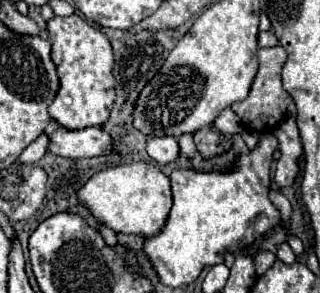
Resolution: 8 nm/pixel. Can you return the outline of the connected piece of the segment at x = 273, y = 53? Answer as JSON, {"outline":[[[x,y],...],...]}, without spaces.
{"outline":[[[274,46],[274,48],[260,48],[258,50],[258,62],[260,62],[260,66],[258,66],[258,74],[256,74],[256,78],[254,78],[254,84],[252,84],[252,88],[250,88],[250,94],[248,94],[248,98],[246,100],[242,100],[242,102],[236,102],[236,104],[232,104],[230,108],[240,116],[240,120],[242,120],[242,124],[246,126],[246,128],[250,128],[250,130],[268,130],[268,126],[270,126],[270,130],[274,130],[274,126],[286,116],[286,108],[288,108],[288,104],[290,104],[290,94],[282,88],[282,82],[280,82],[280,72],[282,72],[282,66],[284,66],[284,62],[286,62],[286,52],[284,52],[284,48],[282,46]]]}

